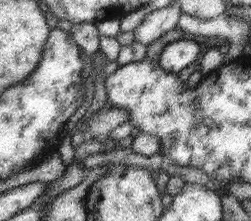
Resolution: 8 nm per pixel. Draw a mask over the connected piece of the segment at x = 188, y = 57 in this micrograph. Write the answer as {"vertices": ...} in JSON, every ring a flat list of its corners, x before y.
{"vertices":[[182,38,164,47,158,64,170,73,179,74,182,69,192,65,196,59,200,59,200,55,202,55,200,44,195,40]]}

